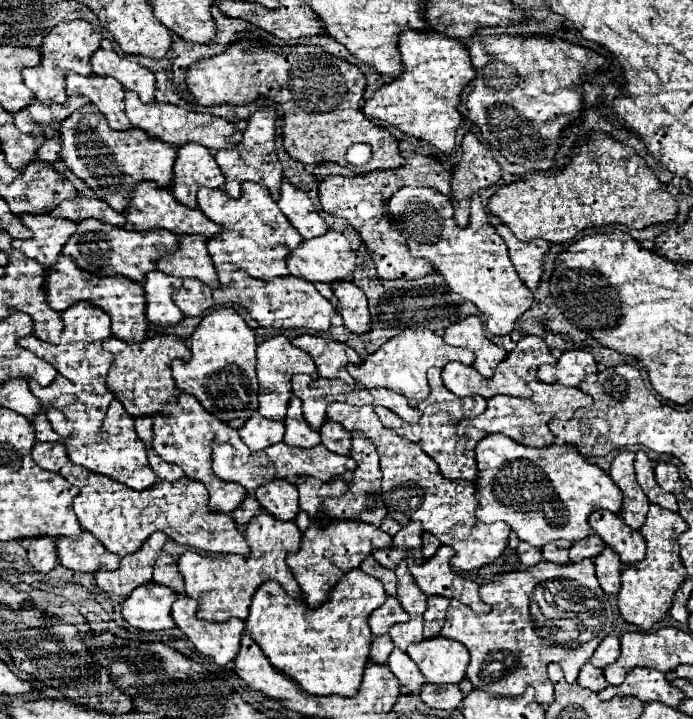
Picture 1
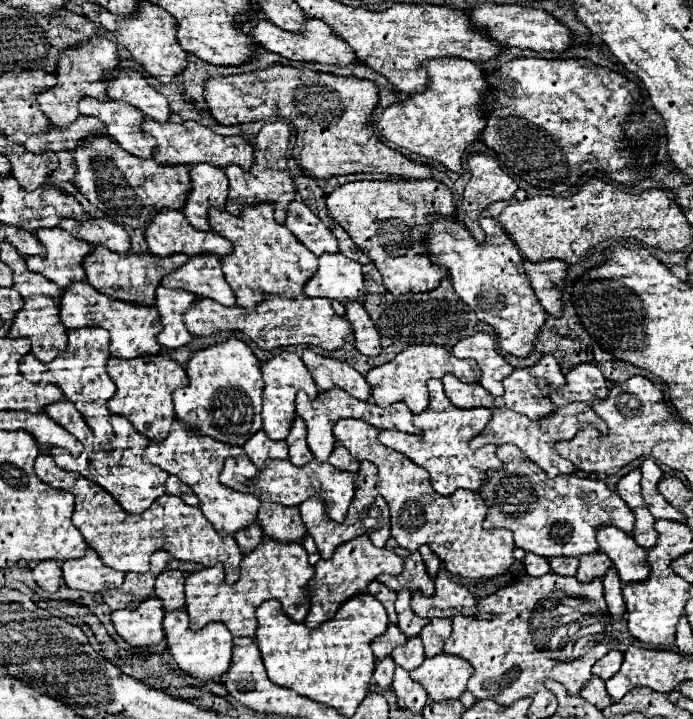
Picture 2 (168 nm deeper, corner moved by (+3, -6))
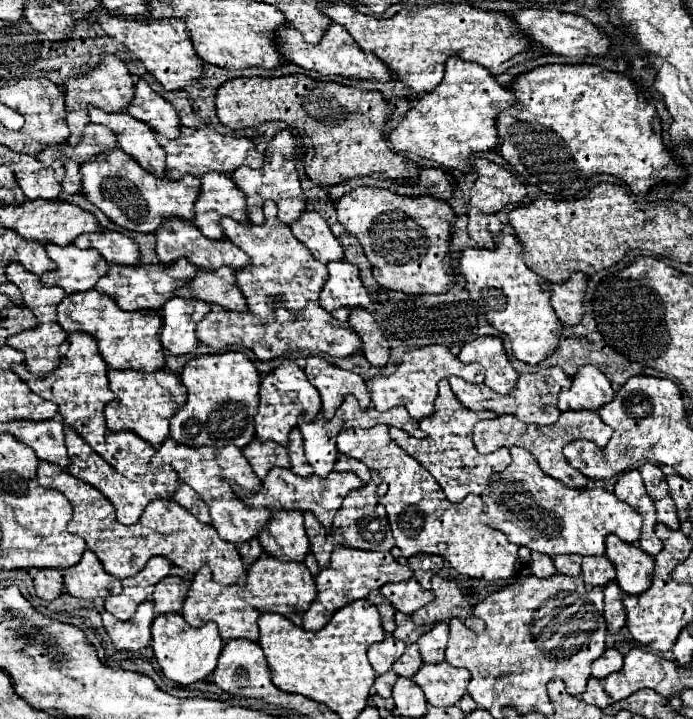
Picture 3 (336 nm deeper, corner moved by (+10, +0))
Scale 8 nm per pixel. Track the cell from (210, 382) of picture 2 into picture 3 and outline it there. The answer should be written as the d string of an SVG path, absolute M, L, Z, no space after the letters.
M242 351L192 357L180 371L186 385L186 403L170 419L170 435L182 445L236 445L244 447L254 439L254 415L258 413L260 373Z

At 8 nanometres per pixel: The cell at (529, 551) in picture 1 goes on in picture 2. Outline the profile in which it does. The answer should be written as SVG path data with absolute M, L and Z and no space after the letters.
M527 553L527 557L525 557L523 563L525 563L527 573L533 575L533 577L541 577L541 575L551 573L547 557L541 557L541 555L535 555L535 553Z

